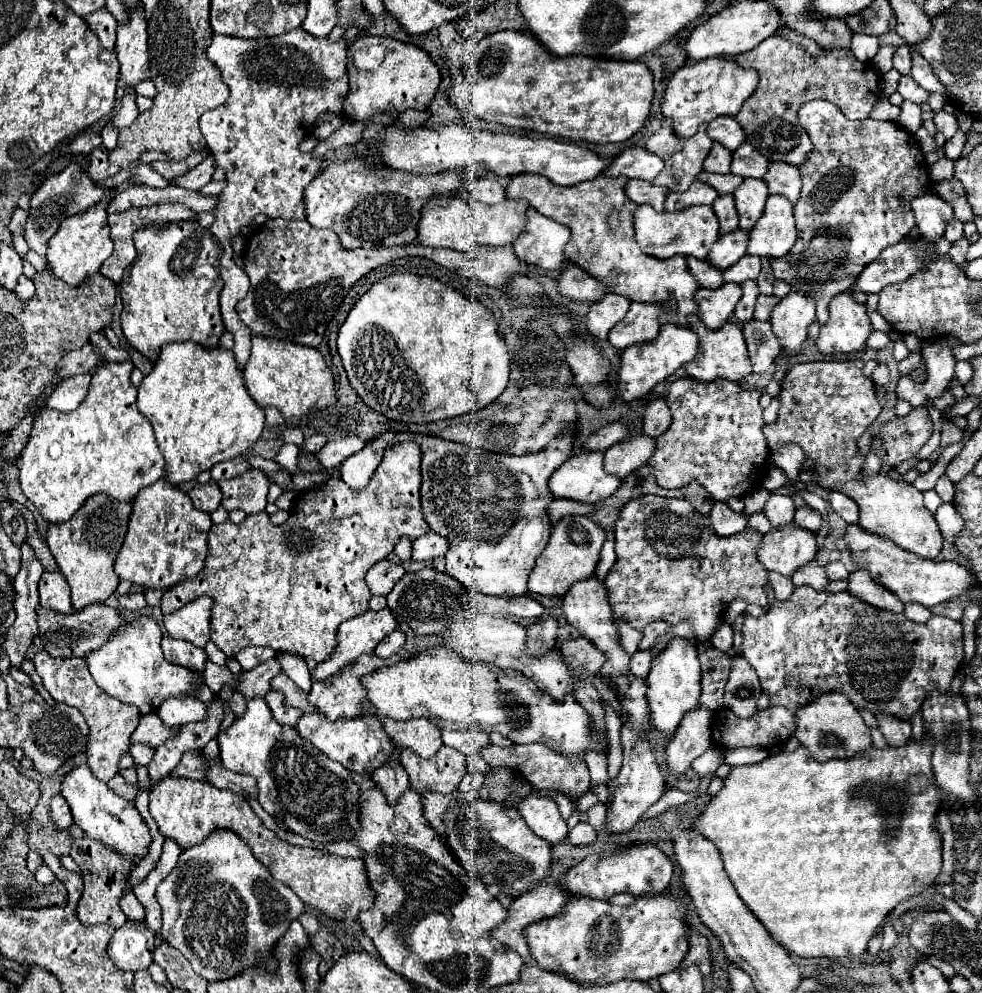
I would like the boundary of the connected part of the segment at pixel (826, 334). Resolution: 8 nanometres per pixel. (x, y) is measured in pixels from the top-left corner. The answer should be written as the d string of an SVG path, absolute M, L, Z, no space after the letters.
M840 293L832 297L828 311L830 319L820 327L820 335L816 339L820 353L832 355L860 351L872 333L866 307L856 303L850 293Z

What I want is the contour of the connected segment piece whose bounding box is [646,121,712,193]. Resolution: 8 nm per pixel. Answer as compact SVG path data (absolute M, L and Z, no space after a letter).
M662 123L662 127L646 141L646 149L658 157L664 159L664 169L660 171L658 177L654 177L650 183L654 185L660 185L660 187L666 187L668 191L674 191L674 193L682 193L690 187L690 183L696 179L696 175L702 171L702 163L704 159L708 157L710 153L710 147L712 147L712 139L706 135L706 133L696 133L692 137L686 137L686 139L680 139L674 135L670 123Z

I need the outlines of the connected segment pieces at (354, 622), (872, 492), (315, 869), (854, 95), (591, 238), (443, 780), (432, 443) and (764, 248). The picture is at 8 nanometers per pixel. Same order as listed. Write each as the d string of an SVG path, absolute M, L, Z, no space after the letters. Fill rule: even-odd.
M388 607L346 619L338 627L338 647L332 659L320 663L310 671L312 683L324 681L330 675L338 673L344 665L352 663L362 653L374 653L376 643L380 643L380 639L384 639L384 635L392 633L394 629L398 629L398 621Z
M856 359L856 361L820 361L820 363L800 363L794 365L788 375L782 381L782 393L780 393L780 411L778 411L778 421L772 425L764 427L764 435L768 439L768 447L772 451L776 451L782 443L796 443L800 445L808 459L816 461L814 473L803 471L799 475L799 481L816 481L814 475L818 475L818 483L822 487L830 487L836 491L842 491L844 495L848 495L850 499L854 499L860 507L860 521L858 525L874 535L886 537L892 543L896 543L898 547L902 547L904 551L916 553L922 559L930 559L936 561L940 551L942 551L942 535L938 533L938 525L934 521L934 515L924 507L922 501L922 493L910 485L910 483L900 483L890 479L886 473L878 473L872 475L864 481L858 481L860 473L862 473L862 465L864 465L864 457L858 455L856 449L856 441L862 437L862 433L868 429L868 425L880 415L882 407L876 399L876 389L874 383L870 379L866 379L862 375L862 367L864 361Z
M168 775L150 791L150 815L158 823L160 833L166 839L176 841L180 849L200 845L216 829L234 831L252 847L254 857L268 867L272 877L288 885L310 909L316 909L330 919L356 921L358 913L366 911L374 899L360 859L344 859L320 849L298 847L282 841L256 817L248 801L232 791L192 779L172 779Z
M768 37L754 51L740 53L738 65L752 67L760 75L760 83L752 97L742 105L736 121L762 155L772 161L800 165L808 159L812 143L808 133L798 123L798 109L812 99L826 99L840 107L848 119L868 119L876 99L880 97L880 73L868 63L860 63L850 51L824 51L822 57L810 57L800 45L784 37Z
M520 173L510 179L506 197L524 199L542 215L566 225L572 237L568 241L568 247L564 247L564 257L598 279L604 287L608 287L608 291L624 295L626 299L638 303L660 303L664 307L664 315L660 317L662 323L688 325L688 315L698 313L698 305L694 301L698 281L688 271L684 257L676 255L676 259L666 261L652 259L650 255L644 255L640 247L636 247L632 219L638 205L626 197L626 181L626 177L608 179L600 175L592 181L582 181L572 187L560 187L544 179L542 175ZM670 299L676 301L676 311L668 309L666 303Z
M446 745L432 759L420 759L410 749L404 749L400 753L400 763L410 777L410 789L418 793L452 793L466 773L464 755Z
M564 431L560 439L554 439L548 449L536 453L536 455L498 455L490 453L472 445L464 443L452 443L444 441L440 437L430 435L418 435L418 433L384 433L374 441L368 441L362 451L348 457L342 467L340 475L342 479L352 487L362 491L376 467L380 465L386 449L392 445L414 441L422 449L422 511L428 519L428 525L432 531L444 535L450 541L450 547L446 551L446 573L460 581L468 591L472 593L484 593L484 595L498 595L498 597L522 597L528 593L526 581L528 575L536 563L536 557L544 551L548 539L550 539L550 521L546 515L546 507L552 501L552 493L548 489L550 475L572 455L572 443L574 433Z
M770 195L762 219L750 231L748 253L758 257L782 257L796 241L792 203L780 195Z

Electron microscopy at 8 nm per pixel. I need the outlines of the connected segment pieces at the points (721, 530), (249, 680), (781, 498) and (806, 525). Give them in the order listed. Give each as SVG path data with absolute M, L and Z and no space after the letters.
M716 501L710 511L710 525L716 535L730 537L746 527L746 519L740 513L734 513L726 503Z
M270 659L266 663L260 663L258 667L254 667L252 671L242 671L240 675L240 683L236 687L238 693L242 693L244 697L252 699L252 695L266 695L266 691L270 689L270 681L274 675L278 675L280 663L276 659Z
M770 495L770 499L762 509L772 527L788 525L792 521L792 511L794 511L794 501L792 497L786 495Z
M800 505L800 507L796 507L796 511L794 511L794 523L798 525L798 527L802 527L802 529L808 529L808 531L818 531L820 529L820 523L822 523L822 515L816 511L816 509L812 509L812 507L808 507L808 505Z

